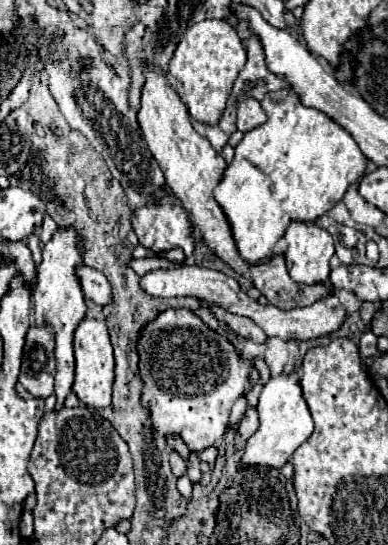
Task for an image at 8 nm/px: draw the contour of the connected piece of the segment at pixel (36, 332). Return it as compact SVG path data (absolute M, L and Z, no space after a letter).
M31 325L25 337L23 349L23 365L19 383L33 395L33 397L49 397L53 393L53 373L55 373L55 333L51 333L51 325Z

